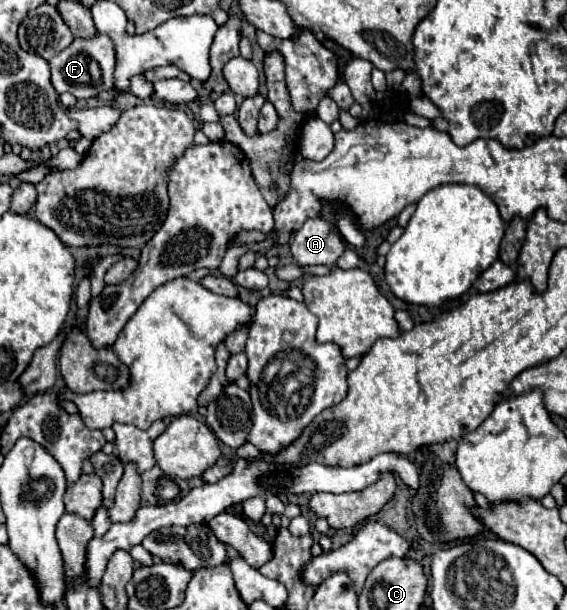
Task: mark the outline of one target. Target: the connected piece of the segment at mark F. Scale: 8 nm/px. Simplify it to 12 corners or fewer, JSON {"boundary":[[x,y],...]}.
{"boundary":[[107,35],[75,39],[49,61],[57,93],[77,99],[113,87]]}

